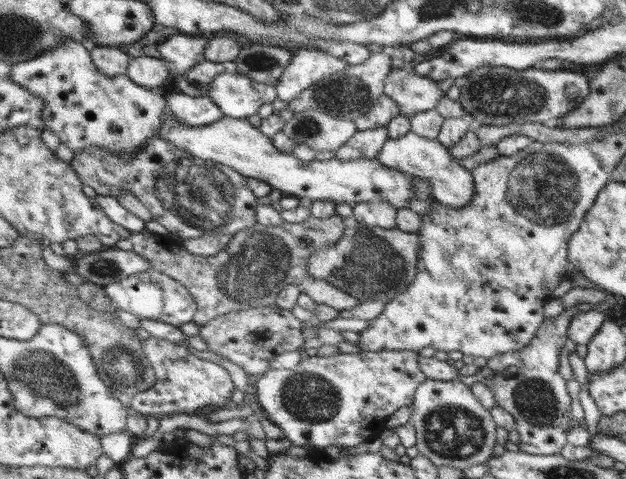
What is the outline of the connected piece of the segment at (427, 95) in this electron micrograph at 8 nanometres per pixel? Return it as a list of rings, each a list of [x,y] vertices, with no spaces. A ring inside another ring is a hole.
[[[404,67],[392,68],[386,78],[383,94],[396,101],[403,116],[411,117],[422,111],[435,110],[436,103],[445,94],[439,88],[437,81],[418,75],[415,71],[404,70]]]

